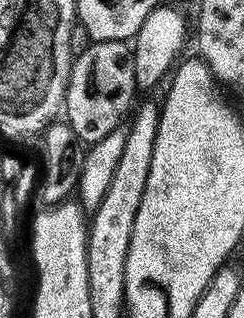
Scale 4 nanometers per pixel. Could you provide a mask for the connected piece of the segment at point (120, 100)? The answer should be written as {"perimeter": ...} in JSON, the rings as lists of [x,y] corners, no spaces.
{"perimeter":[[[106,48],[95,49],[83,49],[80,53],[78,50],[77,56],[71,62],[71,74],[67,80],[65,114],[67,113],[67,121],[71,124],[68,126],[70,132],[83,143],[99,141],[103,136],[109,135],[114,128],[122,126],[136,100],[134,68],[107,69],[107,53],[103,50]]]}

